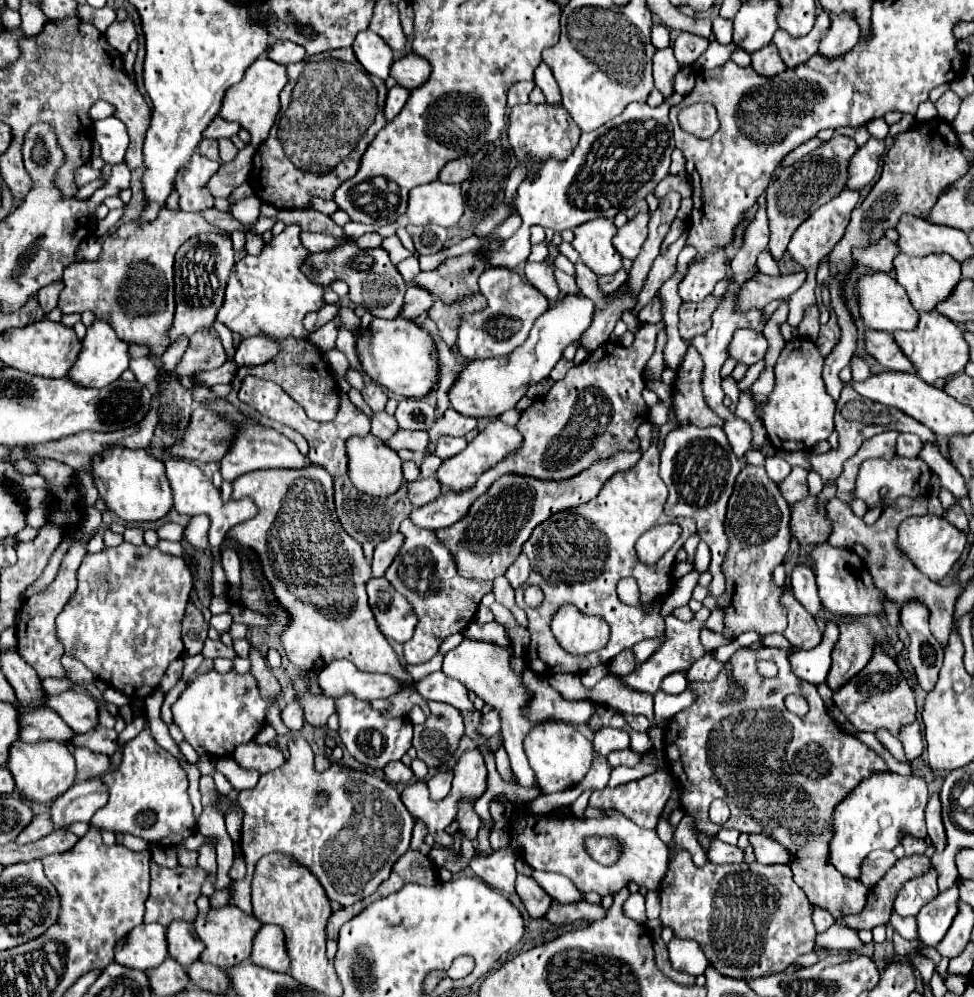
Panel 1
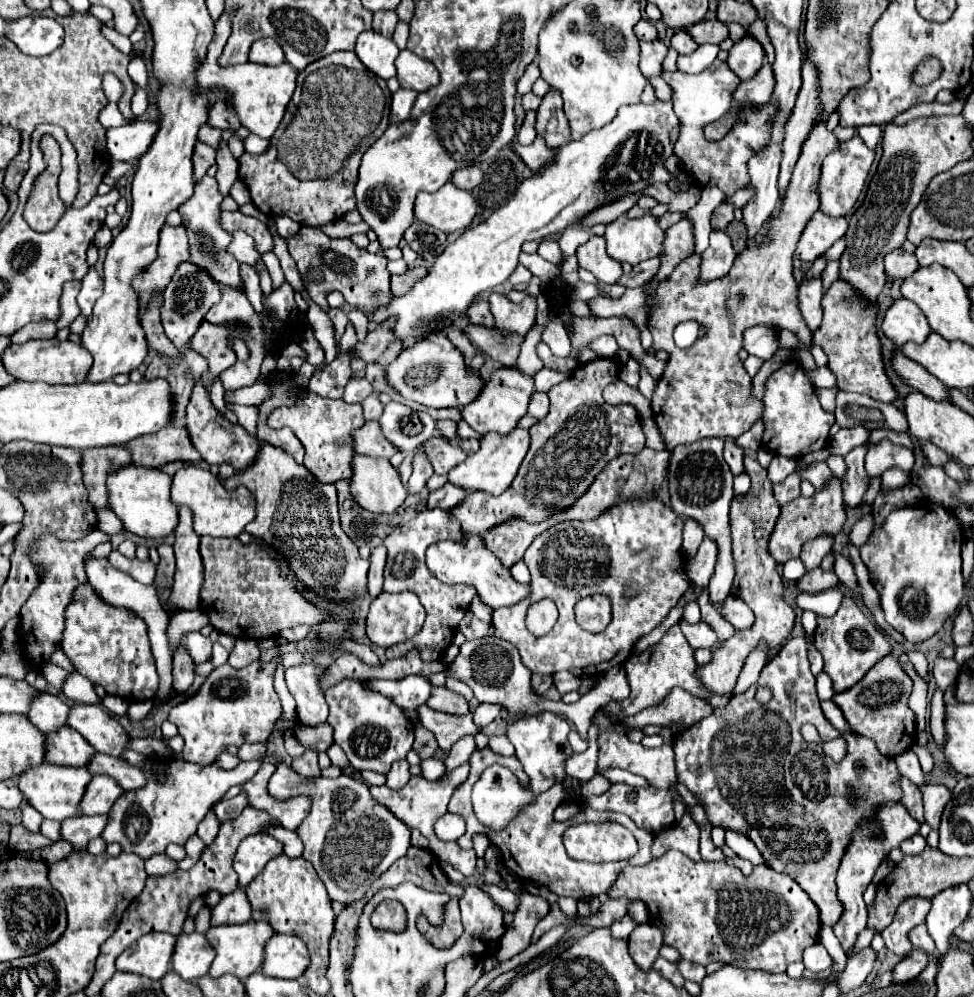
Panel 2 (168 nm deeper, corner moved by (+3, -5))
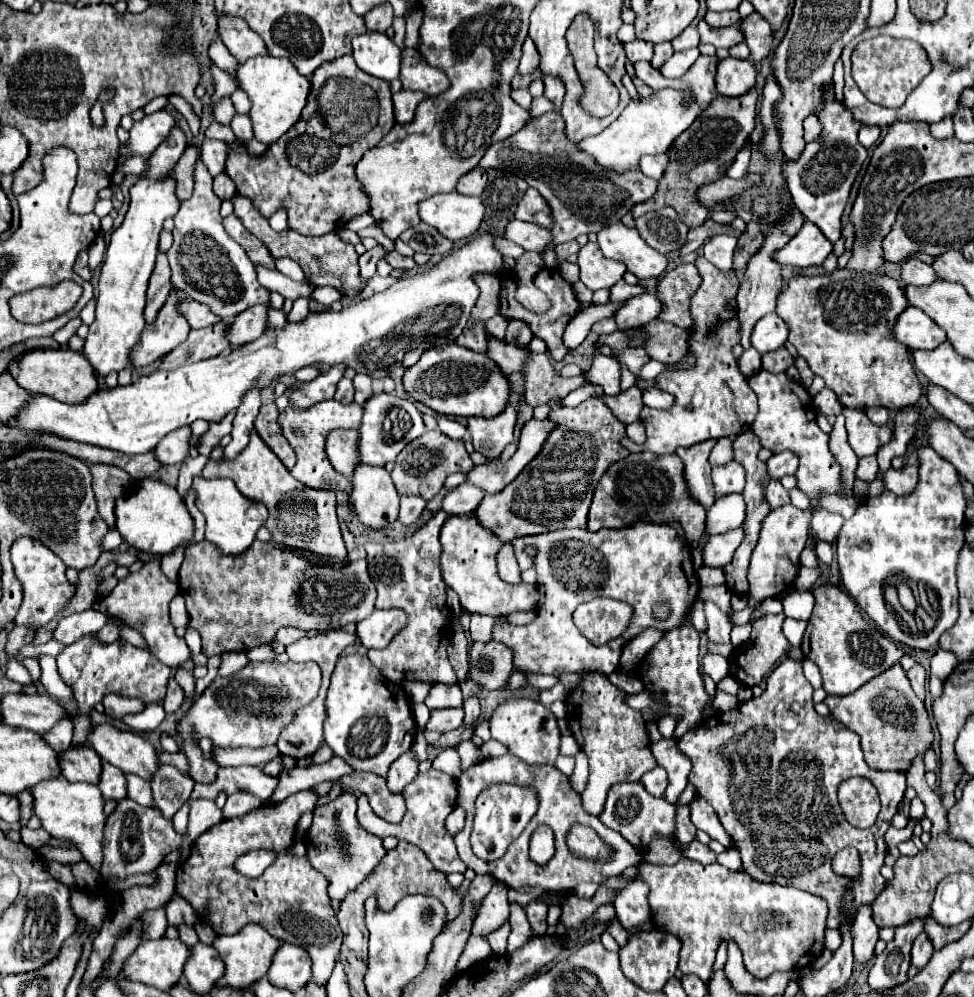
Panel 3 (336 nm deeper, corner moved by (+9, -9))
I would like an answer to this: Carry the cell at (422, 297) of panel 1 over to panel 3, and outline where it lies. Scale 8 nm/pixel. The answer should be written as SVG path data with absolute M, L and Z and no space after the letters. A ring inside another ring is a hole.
M339 363L339 365L333 365L327 373L321 373L317 379L305 383L299 391L295 391L291 395L291 403L295 407L309 407L309 405L315 405L319 401L327 401L327 399L333 399L335 395L335 389L337 389L337 383L339 379L343 377L343 371L347 369L345 363Z

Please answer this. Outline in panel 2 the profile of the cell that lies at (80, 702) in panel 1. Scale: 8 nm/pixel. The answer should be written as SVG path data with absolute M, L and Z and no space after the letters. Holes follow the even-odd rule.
M71 703L67 725L79 731L99 753L121 757L127 749L127 731L99 705Z

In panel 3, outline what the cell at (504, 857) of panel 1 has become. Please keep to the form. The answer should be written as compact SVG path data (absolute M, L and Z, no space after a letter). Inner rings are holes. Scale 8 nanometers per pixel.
M429 769L427 773L417 775L405 789L403 789L403 797L407 803L407 813L403 815L401 823L387 823L385 819L381 819L379 815L375 815L375 811L371 809L367 795L359 795L357 805L359 805L359 823L371 831L373 835L379 837L387 837L393 835L397 839L403 839L407 843L417 845L419 849L425 851L425 855L431 859L433 867L441 873L465 873L467 865L461 861L453 837L443 829L443 821L445 817L455 809L455 799L457 799L457 779L451 775L445 775L441 771Z

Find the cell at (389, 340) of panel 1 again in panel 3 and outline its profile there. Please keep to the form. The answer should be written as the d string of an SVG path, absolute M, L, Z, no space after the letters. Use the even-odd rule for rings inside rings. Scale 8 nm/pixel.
M447 343L443 347L427 349L421 357L425 357L431 367L429 369L409 367L405 369L405 375L401 379L405 393L417 403L423 403L433 411L451 417L471 417L471 415L493 417L507 405L509 383L505 375L499 371L499 367L495 367L495 363L487 359L487 355L473 353L455 343Z

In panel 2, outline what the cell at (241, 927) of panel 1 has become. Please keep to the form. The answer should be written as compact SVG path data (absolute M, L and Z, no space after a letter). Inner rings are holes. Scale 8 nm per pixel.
M247 921L243 925L221 925L221 927L209 929L205 933L205 937L213 945L213 949L217 951L217 957L209 969L209 975L221 977L225 973L231 973L231 975L239 977L241 981L247 979L249 975L253 975L255 971L261 969L263 955L265 955L265 943L273 935L275 935L273 927L269 927L269 923L265 923L265 921Z

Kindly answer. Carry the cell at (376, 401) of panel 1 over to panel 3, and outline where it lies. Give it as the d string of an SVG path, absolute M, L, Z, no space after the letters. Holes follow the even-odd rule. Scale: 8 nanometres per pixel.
M341 379L339 383L337 383L337 393L335 393L335 399L339 401L339 403L353 403L353 395L355 395L355 387L353 387L353 381L351 379Z

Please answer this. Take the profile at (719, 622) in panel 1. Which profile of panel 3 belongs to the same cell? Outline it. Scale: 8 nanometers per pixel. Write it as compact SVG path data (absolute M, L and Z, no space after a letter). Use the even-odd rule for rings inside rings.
M713 653L703 655L703 669L705 669L707 675L713 677L715 683L719 683L729 673L727 659L723 655L713 655Z

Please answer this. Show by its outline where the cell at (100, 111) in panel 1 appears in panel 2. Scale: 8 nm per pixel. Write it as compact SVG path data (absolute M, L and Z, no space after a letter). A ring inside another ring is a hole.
M109 103L109 105L101 111L101 115L99 115L99 123L101 123L105 129L109 129L109 127L127 125L129 121L121 115L121 111L117 109L117 105L115 105L115 103Z

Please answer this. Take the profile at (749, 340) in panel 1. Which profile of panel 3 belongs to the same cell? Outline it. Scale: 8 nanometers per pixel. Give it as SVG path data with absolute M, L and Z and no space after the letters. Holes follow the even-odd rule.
M769 313L759 319L751 333L751 345L761 353L769 353L779 349L787 341L787 323L777 313Z

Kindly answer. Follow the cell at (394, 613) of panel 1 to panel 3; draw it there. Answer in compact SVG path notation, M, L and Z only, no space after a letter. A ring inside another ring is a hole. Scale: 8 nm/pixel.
M375 609L367 619L357 623L357 637L367 649L383 649L407 625L403 609Z

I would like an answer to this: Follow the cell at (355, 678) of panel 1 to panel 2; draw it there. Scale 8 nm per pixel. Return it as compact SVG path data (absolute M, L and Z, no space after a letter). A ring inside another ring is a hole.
M409 675L399 681L367 681L373 691L381 691L383 695L391 697L395 705L415 711L417 707L425 705L431 695L431 683L421 675Z

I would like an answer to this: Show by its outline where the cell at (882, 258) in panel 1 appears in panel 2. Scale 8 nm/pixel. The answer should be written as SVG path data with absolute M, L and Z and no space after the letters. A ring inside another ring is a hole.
M897 249L897 251L889 253L889 255L885 255L885 271L887 271L889 277L907 279L917 269L919 269L917 257L911 255L911 253L905 253L903 249Z

